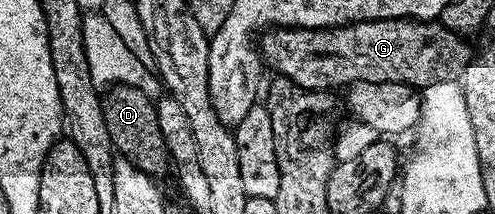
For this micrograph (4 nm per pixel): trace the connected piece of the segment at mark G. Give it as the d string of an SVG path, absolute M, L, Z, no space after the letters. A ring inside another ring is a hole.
M387 18L377 22L353 22L331 28L268 28L259 35L258 49L263 61L283 76L313 92L332 92L335 86L347 88L353 82L404 82L413 88L459 79L473 56L463 37L432 20Z

